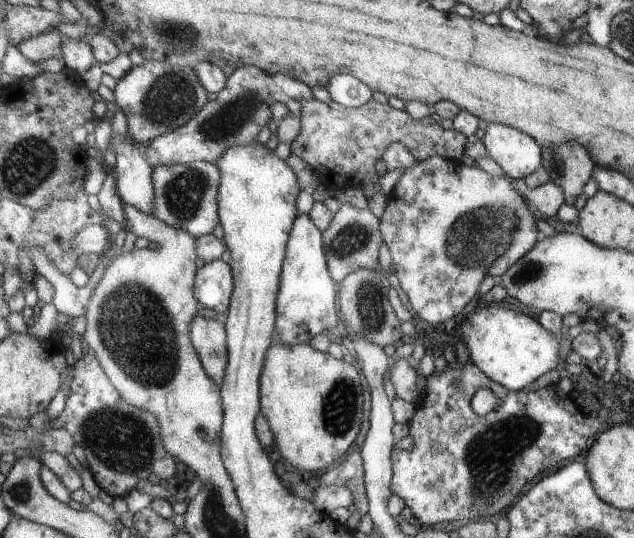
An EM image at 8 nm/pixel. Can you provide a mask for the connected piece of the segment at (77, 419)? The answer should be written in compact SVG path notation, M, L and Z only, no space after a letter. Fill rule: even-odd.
M89 351L74 364L70 395L66 397L65 410L50 421L54 430L64 430L75 444L85 450L89 462L87 469L93 474L99 488L114 499L125 498L139 481L151 475L171 479L177 461L167 451L160 431L158 418L152 412L137 408L122 399L108 375L103 373L100 361Z

